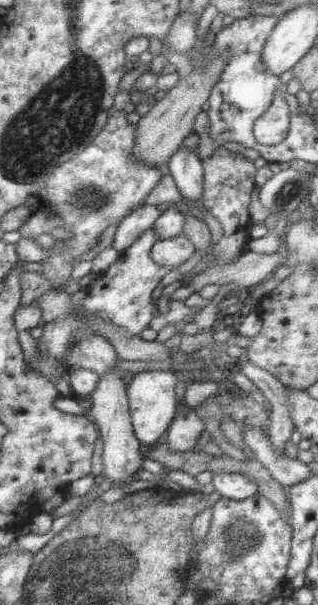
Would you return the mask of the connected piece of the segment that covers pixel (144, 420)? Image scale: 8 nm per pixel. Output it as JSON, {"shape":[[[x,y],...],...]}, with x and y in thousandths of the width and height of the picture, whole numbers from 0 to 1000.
{"shape":[[[553,610],[531,613],[475,612],[425,618],[406,635],[428,717],[459,739],[500,737],[506,731],[522,729],[531,711],[557,694],[563,686],[557,674],[563,674],[563,664],[572,663],[560,650],[566,628],[569,623]]]}

